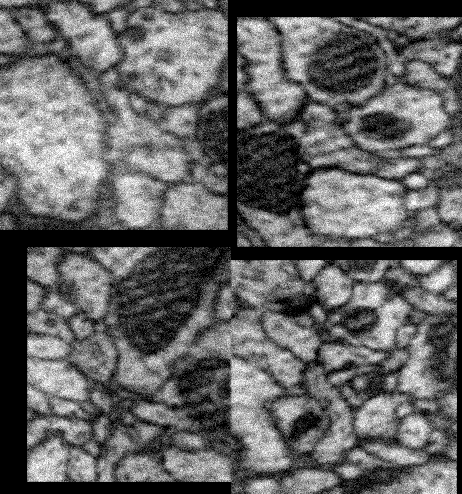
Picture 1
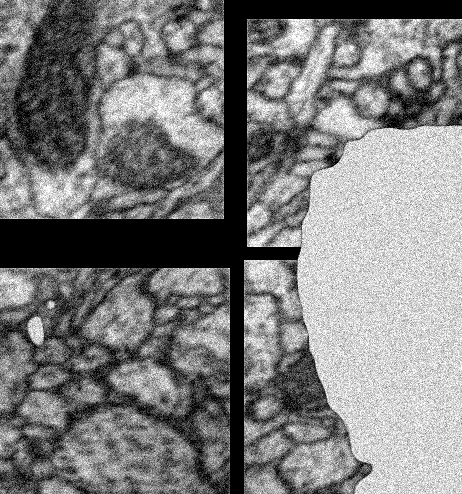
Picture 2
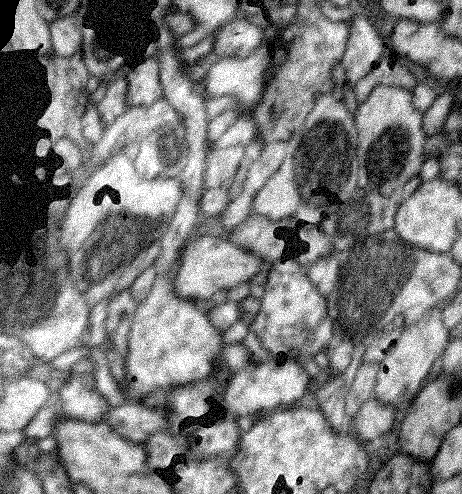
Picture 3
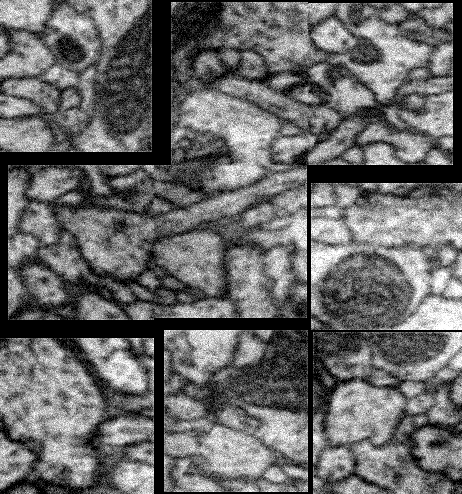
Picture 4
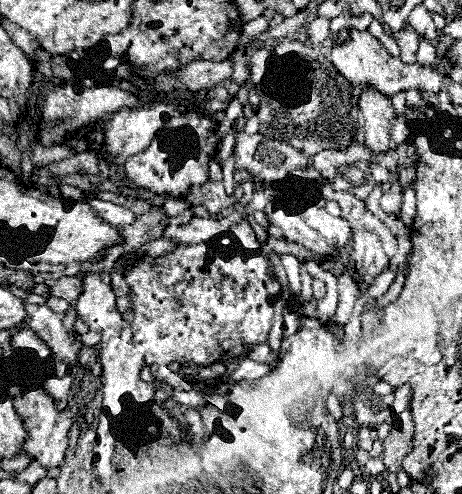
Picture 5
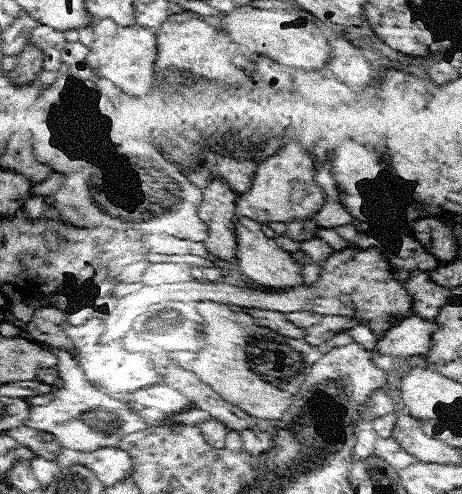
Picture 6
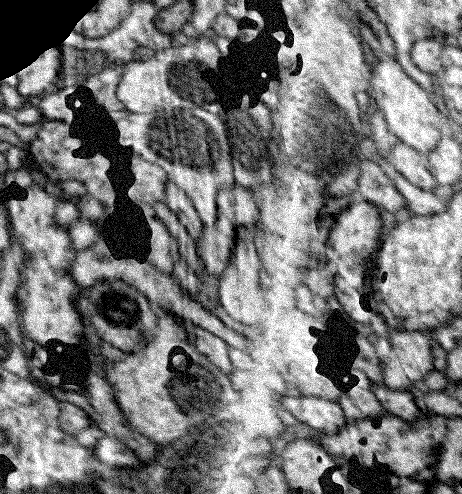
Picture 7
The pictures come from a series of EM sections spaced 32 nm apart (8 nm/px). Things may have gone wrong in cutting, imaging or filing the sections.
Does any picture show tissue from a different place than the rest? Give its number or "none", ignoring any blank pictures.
5

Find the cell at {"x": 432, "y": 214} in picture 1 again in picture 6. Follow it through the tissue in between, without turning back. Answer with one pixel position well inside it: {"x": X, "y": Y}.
{"x": 51, "y": 42}

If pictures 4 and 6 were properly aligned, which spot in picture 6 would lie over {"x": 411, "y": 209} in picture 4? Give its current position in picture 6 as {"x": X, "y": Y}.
{"x": 63, "y": 264}

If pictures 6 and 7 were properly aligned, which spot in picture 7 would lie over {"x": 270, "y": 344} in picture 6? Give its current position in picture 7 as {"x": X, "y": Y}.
{"x": 201, "y": 369}

